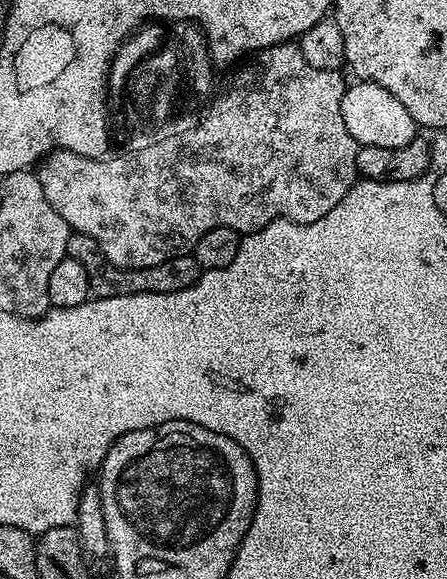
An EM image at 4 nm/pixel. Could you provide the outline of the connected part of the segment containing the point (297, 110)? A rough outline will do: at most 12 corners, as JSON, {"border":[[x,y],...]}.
{"border":[[252,57],[255,142],[167,192],[53,150],[47,202],[116,268],[212,228],[310,224],[353,189],[340,71]]}

